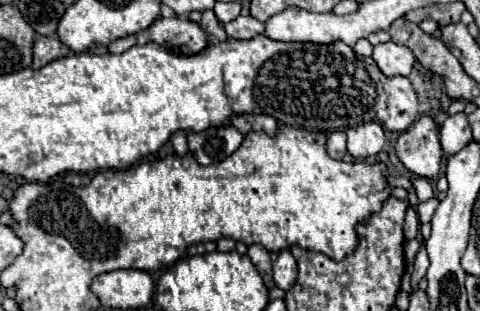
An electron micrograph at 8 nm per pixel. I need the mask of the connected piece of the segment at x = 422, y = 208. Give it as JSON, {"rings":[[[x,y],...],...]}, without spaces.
{"rings":[[[409,189],[409,203],[411,203],[411,205],[413,205],[413,209],[417,211],[417,215],[419,215],[421,223],[429,223],[429,221],[431,221],[431,215],[435,213],[435,207],[439,205],[439,199],[437,199],[437,197],[431,197],[429,201],[421,203],[421,201],[417,199],[415,189]]]}

